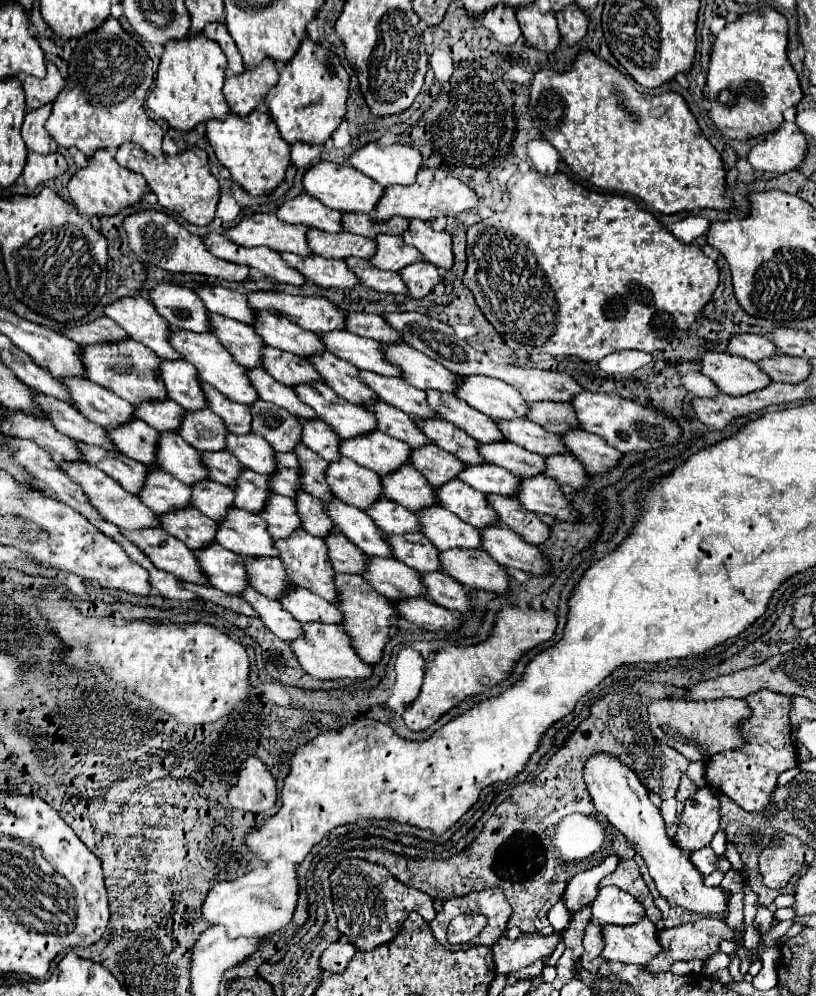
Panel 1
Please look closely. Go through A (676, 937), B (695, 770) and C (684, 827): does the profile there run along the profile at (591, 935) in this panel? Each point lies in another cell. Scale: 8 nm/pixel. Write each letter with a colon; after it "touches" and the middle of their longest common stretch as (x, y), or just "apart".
A: apart
B: apart
C: apart

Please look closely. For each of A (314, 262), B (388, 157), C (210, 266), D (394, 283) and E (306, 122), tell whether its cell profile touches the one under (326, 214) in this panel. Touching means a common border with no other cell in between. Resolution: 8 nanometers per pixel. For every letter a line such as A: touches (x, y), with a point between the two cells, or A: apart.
A: apart
B: apart
C: apart
D: apart
E: apart

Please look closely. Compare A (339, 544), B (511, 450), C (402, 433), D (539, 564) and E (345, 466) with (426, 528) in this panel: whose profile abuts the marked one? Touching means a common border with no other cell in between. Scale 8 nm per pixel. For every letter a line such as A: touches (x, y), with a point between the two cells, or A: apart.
A: apart
B: apart
C: apart
D: touches (480, 538)
E: apart

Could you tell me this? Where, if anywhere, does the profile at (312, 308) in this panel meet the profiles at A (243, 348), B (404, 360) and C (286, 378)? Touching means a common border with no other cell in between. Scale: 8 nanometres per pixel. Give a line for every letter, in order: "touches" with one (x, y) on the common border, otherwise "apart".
A: apart
B: apart
C: apart

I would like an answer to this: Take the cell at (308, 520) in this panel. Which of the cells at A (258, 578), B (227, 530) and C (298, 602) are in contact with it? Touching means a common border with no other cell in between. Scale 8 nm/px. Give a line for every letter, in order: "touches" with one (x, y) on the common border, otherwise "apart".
A: apart
B: apart
C: apart

